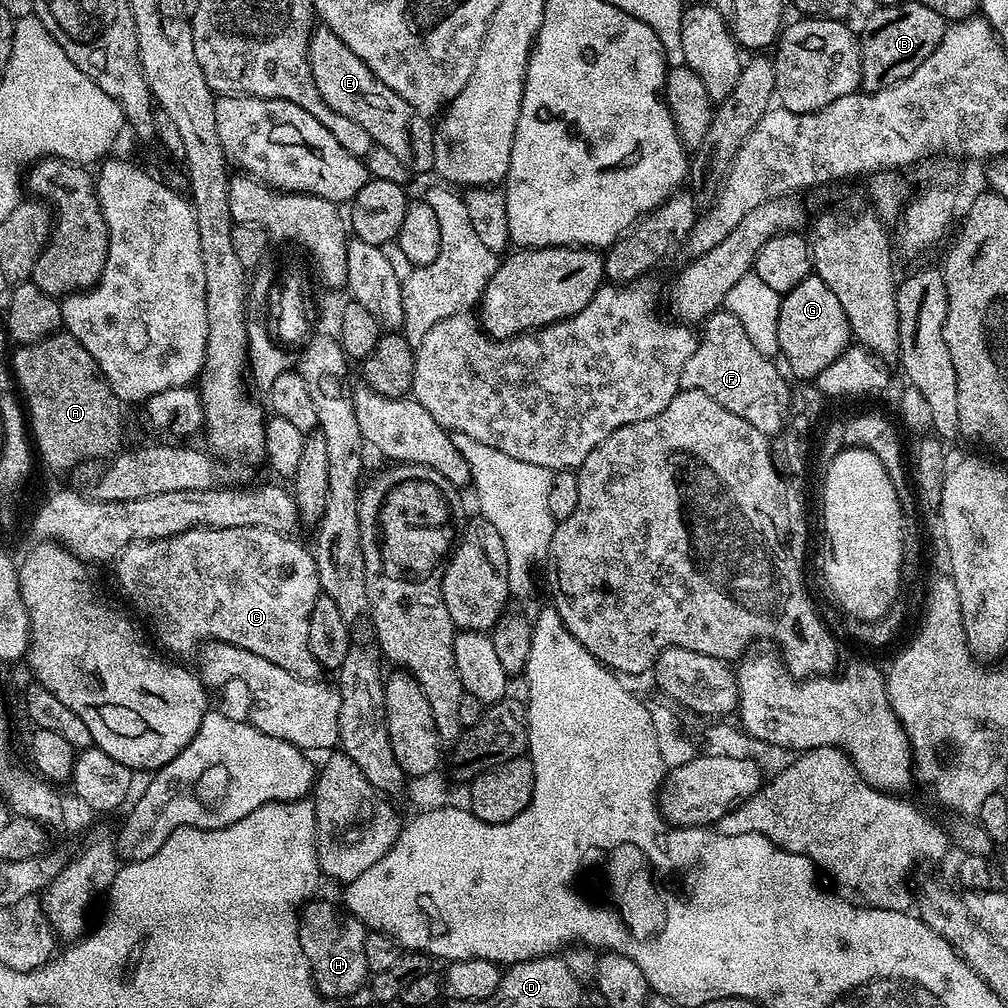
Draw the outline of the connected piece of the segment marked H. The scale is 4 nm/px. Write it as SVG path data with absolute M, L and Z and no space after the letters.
M313 898L303 905L299 913L300 921L300 941L302 950L308 959L308 965L312 971L312 981L316 983L316 988L321 996L331 998L331 996L352 996L360 987L365 987L370 973L366 966L366 938L368 932L364 923L357 916L345 910L339 903L331 904L328 900Z

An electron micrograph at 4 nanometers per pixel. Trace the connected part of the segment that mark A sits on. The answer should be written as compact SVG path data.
M61 330L55 336L47 336L33 344L21 344L11 353L12 374L16 378L16 387L22 393L26 405L26 419L30 425L30 436L35 451L44 459L48 468L56 472L68 472L87 460L107 461L117 455L124 436L124 420L120 417L122 402L114 394L110 382L102 374L98 362L90 358L86 346Z

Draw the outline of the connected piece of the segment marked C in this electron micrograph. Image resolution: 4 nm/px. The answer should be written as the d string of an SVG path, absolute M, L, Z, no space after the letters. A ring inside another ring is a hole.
M202 527L161 540L138 540L116 557L116 584L136 603L138 611L148 615L157 638L172 652L195 653L201 642L213 640L258 654L258 658L266 658L266 662L274 662L303 680L314 680L322 669L310 654L308 635L310 610L321 595L320 583L311 551L292 538L269 528Z

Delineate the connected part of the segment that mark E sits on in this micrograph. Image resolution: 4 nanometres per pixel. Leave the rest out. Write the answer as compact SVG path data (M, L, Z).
M323 26L313 27L312 37L308 43L308 65L314 78L314 86L318 86L318 94L322 94L322 102L326 102L330 110L338 110L342 118L350 118L350 122L358 122L358 126L362 126L362 130L370 134L373 145L386 146L386 150L392 151L402 161L402 166L408 168L409 173L433 171L433 121L429 117L418 114L418 110L414 110L414 106L410 106L406 98L394 94L394 90L390 90L390 86L386 86L386 82L382 82L382 78L378 78L374 70L370 70L370 66L366 66L366 62L362 62L362 58L358 58L354 50L350 50L350 46L346 46L346 42L342 42L342 38L334 34L334 30Z

